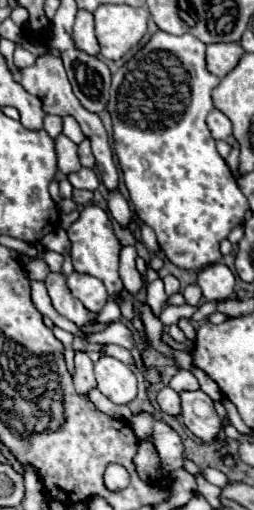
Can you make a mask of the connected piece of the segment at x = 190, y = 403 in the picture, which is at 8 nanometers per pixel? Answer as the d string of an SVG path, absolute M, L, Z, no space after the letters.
M202 390L182 392L182 418L188 430L206 444L216 442L216 434L222 428L222 422L214 410L214 402Z

